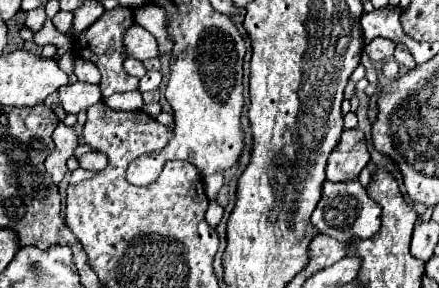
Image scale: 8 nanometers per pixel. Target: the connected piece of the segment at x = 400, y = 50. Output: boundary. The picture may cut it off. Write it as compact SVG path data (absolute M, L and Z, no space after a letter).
M397 45L397 49L395 49L395 61L397 61L397 63L401 63L407 71L411 71L411 69L415 69L415 67L417 67L417 63L413 61L411 53L407 51L407 47L401 47L401 45Z

